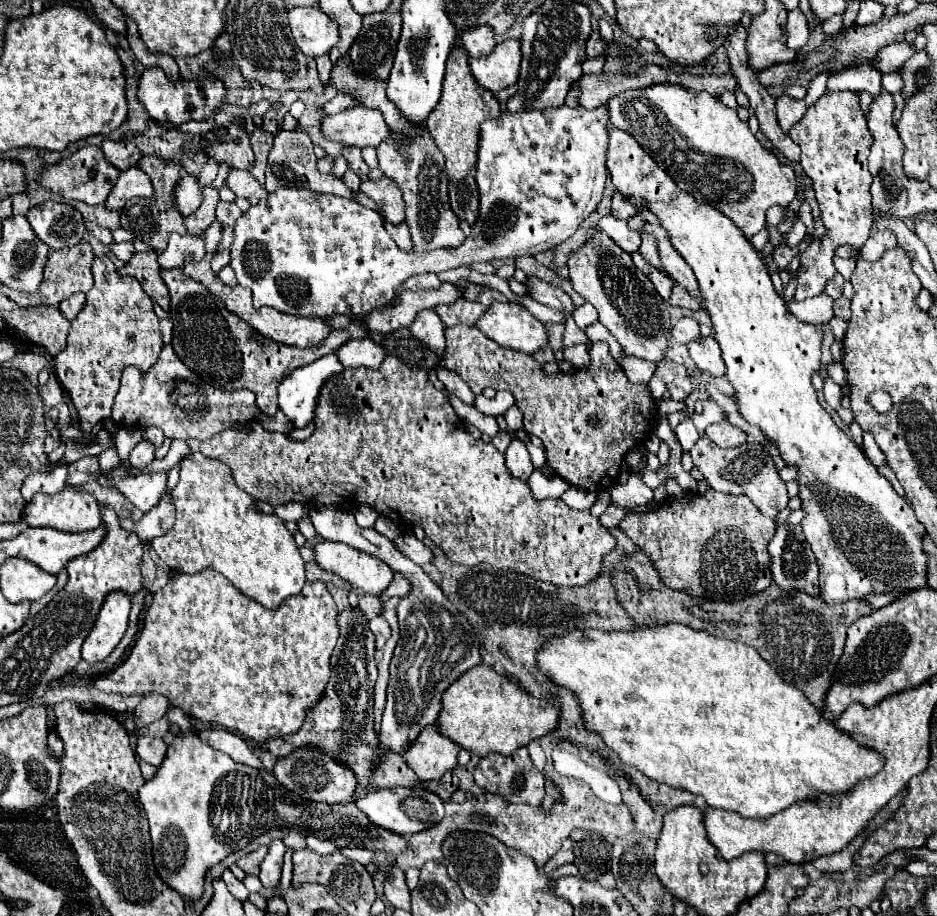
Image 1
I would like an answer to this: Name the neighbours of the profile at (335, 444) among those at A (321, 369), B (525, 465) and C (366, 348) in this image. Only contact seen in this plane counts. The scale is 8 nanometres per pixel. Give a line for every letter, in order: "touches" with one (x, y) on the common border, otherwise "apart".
A: touches (335, 373)
B: touches (511, 473)
C: touches (366, 366)

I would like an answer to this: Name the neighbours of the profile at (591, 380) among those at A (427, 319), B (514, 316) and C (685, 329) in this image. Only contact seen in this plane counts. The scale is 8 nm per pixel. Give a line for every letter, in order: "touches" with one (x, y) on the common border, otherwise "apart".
A: touches (445, 345)
B: touches (499, 343)
C: apart

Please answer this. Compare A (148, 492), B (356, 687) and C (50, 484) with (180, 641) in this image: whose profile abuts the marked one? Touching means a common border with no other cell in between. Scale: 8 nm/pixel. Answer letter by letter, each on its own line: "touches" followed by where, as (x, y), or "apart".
A: apart
B: touches (323, 692)
C: apart

